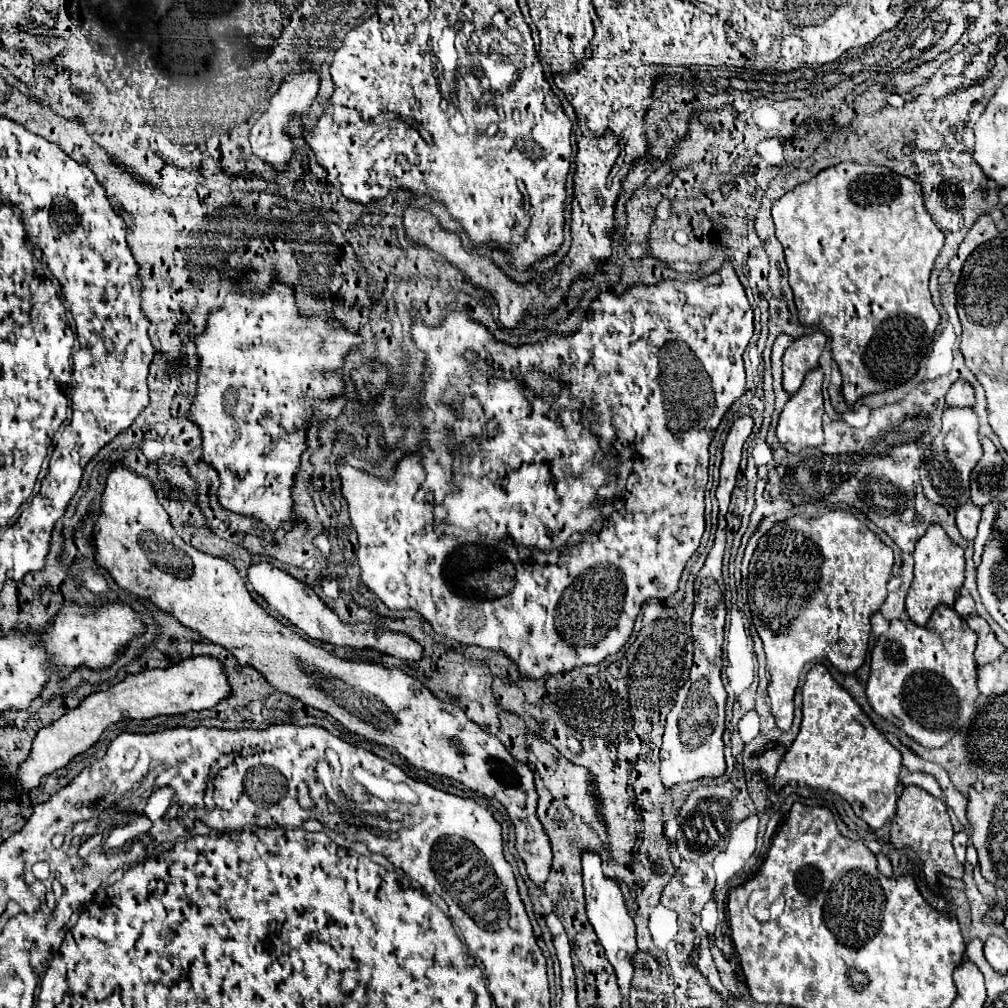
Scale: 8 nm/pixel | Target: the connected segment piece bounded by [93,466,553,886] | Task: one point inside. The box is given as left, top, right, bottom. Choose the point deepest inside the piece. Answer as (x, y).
(134, 541)

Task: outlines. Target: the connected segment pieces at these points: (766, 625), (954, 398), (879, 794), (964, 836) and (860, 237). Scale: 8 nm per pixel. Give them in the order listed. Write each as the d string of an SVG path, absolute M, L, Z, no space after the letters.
M833 510L821 518L805 520L801 516L787 518L775 524L761 536L757 550L749 564L749 608L753 624L763 640L771 700L771 712L775 724L781 730L789 730L793 722L793 696L803 666L815 658L829 660L839 672L855 672L867 654L867 642L871 634L869 618L881 608L887 598L887 582L893 568L893 550L885 546L865 524L845 510Z
M957 380L947 392L947 406L949 408L973 408L975 406L975 394L967 380Z
M815 664L803 684L803 722L801 730L787 750L785 758L779 764L779 770L775 774L775 792L779 792L787 782L805 782L811 788L821 788L839 794L845 798L855 814L863 818L873 830L881 828L885 822L893 820L895 808L897 808L897 784L899 784L899 772L901 772L901 754L887 742L887 738L875 730L869 716L859 708L859 704L847 694L845 688L841 688L827 668L823 664Z
M965 830L957 832L955 838L953 838L953 848L955 848L957 860L961 860L961 862L965 862L965 846L967 846L967 840L969 840L969 834Z
M841 162L837 166L831 166L823 172L819 172L809 182L795 186L791 192L787 192L779 200L775 200L773 208L771 208L771 216L775 222L775 236L785 248L785 260L787 260L787 268L789 268L789 286L793 290L795 306L799 310L799 322L807 326L819 324L827 332L831 332L831 352L833 352L833 360L839 364L839 370L843 374L845 402L849 406L853 406L865 394L883 392L883 390L895 388L895 386L911 380L919 368L921 358L925 358L927 348L933 342L933 332L939 324L939 312L933 306L931 294L929 294L929 272L933 268L933 262L935 262L939 250L943 248L943 238L945 238L923 206L921 186L917 182L913 182L911 178L901 176L885 166Z

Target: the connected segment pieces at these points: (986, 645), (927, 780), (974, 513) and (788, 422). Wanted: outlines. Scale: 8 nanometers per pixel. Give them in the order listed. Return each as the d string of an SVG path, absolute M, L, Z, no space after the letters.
M971 614L967 618L967 624L971 626L971 630L977 634L977 650L975 650L975 660L979 666L985 666L985 664L991 664L995 662L1003 652L1003 644L995 638L993 630L989 628L989 624L981 618L981 616L975 616Z
M913 772L913 774L907 774L901 782L905 786L909 786L909 784L919 786L919 788L927 790L929 794L933 794L935 798L943 798L943 792L939 792L939 784L935 784L933 776L927 776L927 774L921 774L921 772Z
M967 502L957 508L957 528L965 540L973 540L977 536L977 524L981 520L981 508Z
M815 368L807 372L803 386L799 388L797 394L789 398L785 404L779 424L777 424L777 438L783 444L783 448L791 454L797 454L799 450L807 446L821 446L823 444L823 430L821 430L821 416L823 416L823 394L821 394L821 384L823 384L823 370Z

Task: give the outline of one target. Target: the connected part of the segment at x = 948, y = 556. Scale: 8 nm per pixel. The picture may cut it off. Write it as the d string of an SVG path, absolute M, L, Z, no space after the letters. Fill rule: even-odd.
M929 526L927 532L917 540L915 544L915 578L911 582L911 588L905 598L905 610L909 618L915 624L925 624L939 604L953 606L957 596L961 594L963 586L963 568L965 568L965 558L963 558L963 548L959 548L955 542L947 538L943 528L939 526Z

